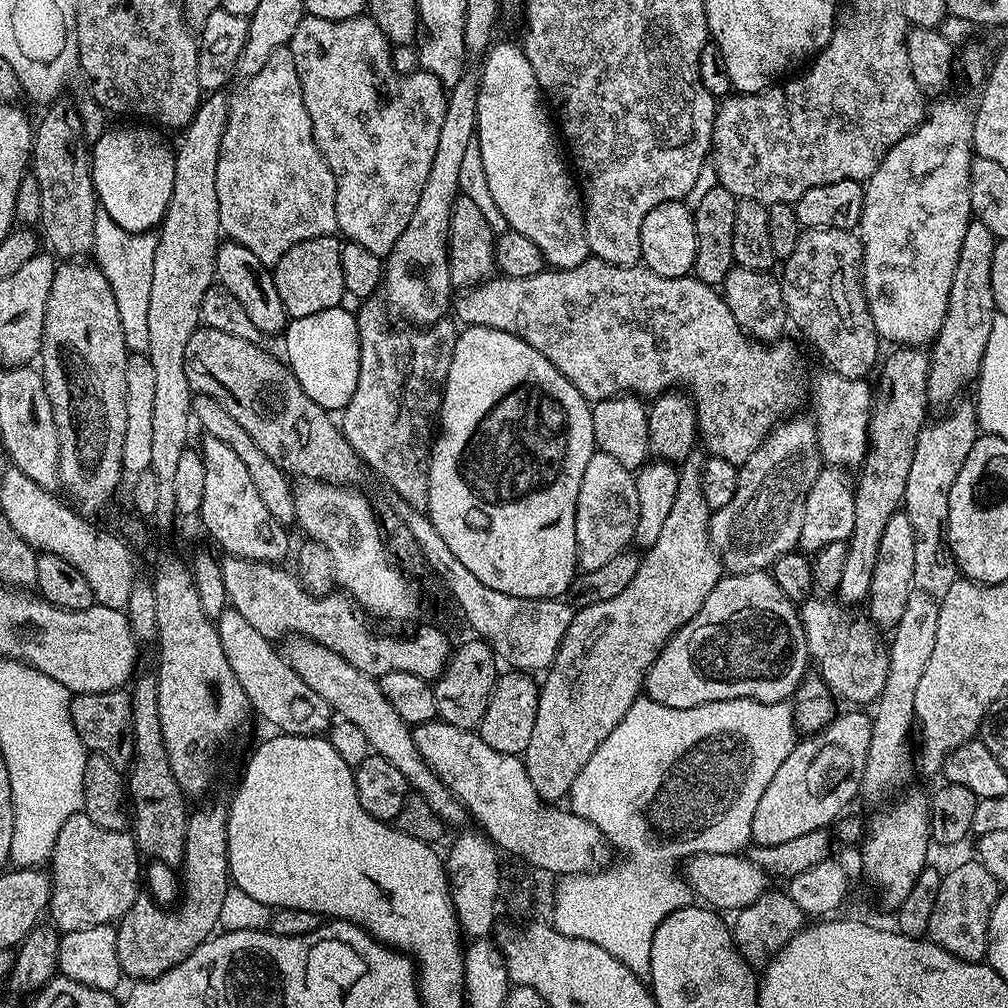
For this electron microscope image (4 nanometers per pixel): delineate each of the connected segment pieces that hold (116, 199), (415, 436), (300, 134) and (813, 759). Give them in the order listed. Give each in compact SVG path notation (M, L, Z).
M146 124L105 129L90 150L92 181L99 207L107 219L122 230L148 234L159 229L168 212L170 194L174 194L175 149L159 133Z
M368 298L361 304L364 305L360 312L355 313L360 369L354 394L342 409L342 431L360 460L367 467L369 464L393 488L391 491L395 495L401 496L412 508L424 510L428 507L428 462L434 443L434 429L438 424L440 404L444 401L444 383L450 374L458 328L448 318L427 326L392 328L389 313L379 299Z
M285 46L274 50L274 54L270 54L270 58L266 58L266 64L262 66L262 70L247 77L243 83L244 85L236 93L231 93L228 101L228 121L226 130L222 134L222 146L218 154L218 182L216 185L218 186L220 231L227 239L246 246L246 250L251 250L258 257L258 262L262 262L266 266L275 266L282 258L282 254L286 254L286 250L290 250L290 246L298 246L298 242L306 242L310 238L331 236L337 231L336 183L330 166L324 161L324 155L314 142L314 130L310 122L310 114L306 110L306 102L302 98L302 82L298 78L298 66L294 66L294 54L291 47Z
M848 711L852 712L837 715L821 732L805 735L786 754L786 762L770 778L770 786L766 786L758 810L754 810L753 845L778 846L801 834L810 834L810 830L835 825L845 815L844 807L861 795L860 783L870 754L872 721L867 711Z

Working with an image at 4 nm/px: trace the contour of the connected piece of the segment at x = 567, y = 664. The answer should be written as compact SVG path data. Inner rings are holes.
M693 454L683 461L679 469L678 494L674 494L674 503L670 515L666 517L658 538L643 553L638 574L634 574L630 586L606 602L573 611L572 621L558 646L554 662L543 673L539 685L538 714L534 718L534 731L530 733L530 743L522 754L530 786L545 802L560 802L572 791L574 782L586 766L586 762L602 746L602 742L626 718L630 706L641 699L646 688L650 666L666 646L666 642L690 618L702 610L710 590L720 581L722 565L720 555L710 542L708 517L710 509L702 494L702 470L705 457Z

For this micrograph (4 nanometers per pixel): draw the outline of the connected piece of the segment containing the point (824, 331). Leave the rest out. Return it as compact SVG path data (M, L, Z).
M805 228L801 231L798 238L798 246L794 246L794 254L790 254L787 260L783 261L782 268L784 273L779 273L778 279L780 282L780 289L782 290L782 298L784 305L788 311L788 319L793 325L797 324L798 327L804 331L805 336L809 342L816 347L816 352L825 360L827 367L833 372L837 372L842 378L854 378L855 380L863 380L869 374L868 371L875 369L878 364L878 357L881 355L880 347L882 341L880 335L876 333L874 326L874 318L870 318L870 310L866 302L866 294L864 293L864 247L860 241L859 235L855 231L846 228Z

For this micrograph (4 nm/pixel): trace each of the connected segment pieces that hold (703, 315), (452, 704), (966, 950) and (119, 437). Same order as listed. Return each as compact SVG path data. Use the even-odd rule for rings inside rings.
M589 258L583 260L573 268L557 268L534 274L530 278L514 278L499 274L461 291L454 300L455 319L464 326L478 328L493 328L503 332L515 331L538 354L542 354L557 370L590 402L608 400L617 394L635 394L641 398L655 398L663 396L665 392L676 389L683 390L692 398L692 405L696 407L696 427L699 439L705 444L711 455L722 458L726 462L737 466L744 464L758 446L772 432L777 424L781 423L793 411L792 407L800 400L800 356L788 338L781 338L775 342L761 342L747 335L739 322L730 314L730 306L726 306L723 295L713 285L697 280L695 275L679 276L678 278L662 278L662 274L654 274L654 270L634 264L611 264L605 260Z
M479 638L471 639L453 651L444 672L432 684L437 717L445 724L465 730L475 729L479 725L492 697L492 687L496 685L498 679L498 671L496 672L498 657L492 647Z
M971 859L941 875L937 901L933 913L930 914L927 937L954 958L978 964L988 955L990 914L1002 886L994 878L994 874L990 874L990 870L980 864L979 859Z
M68 258L57 263L54 282L50 286L50 294L46 298L46 318L44 319L44 337L38 357L38 368L44 378L46 394L50 398L50 406L54 410L54 426L58 426L58 454L60 455L59 487L65 488L72 497L71 503L81 513L100 512L112 500L116 487L120 484L120 476L125 475L122 462L122 442L126 435L126 362L129 358L128 343L122 330L122 318L118 318L118 302L114 298L114 290L110 282L106 282L106 274L95 263L84 258Z

